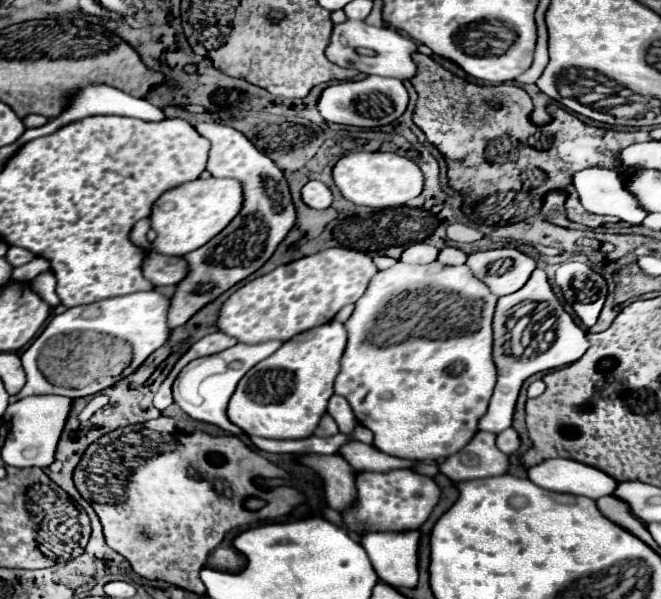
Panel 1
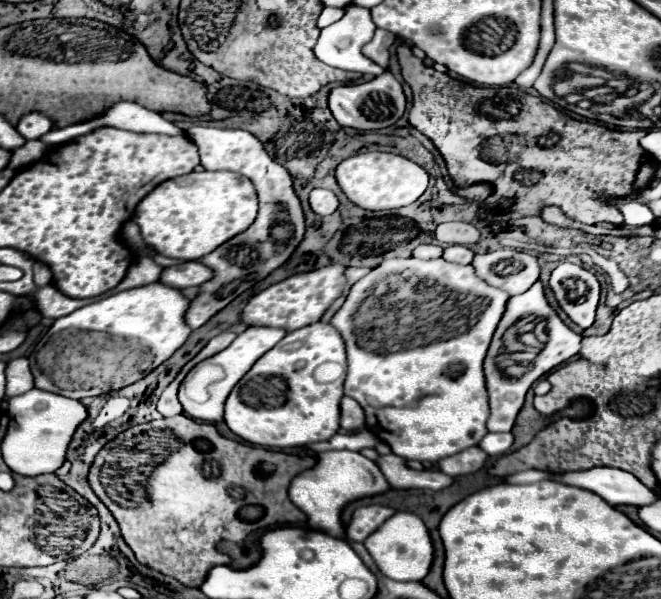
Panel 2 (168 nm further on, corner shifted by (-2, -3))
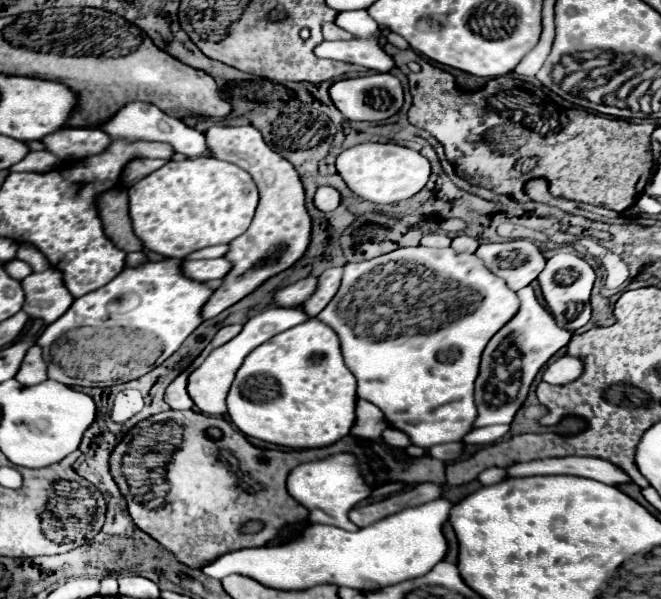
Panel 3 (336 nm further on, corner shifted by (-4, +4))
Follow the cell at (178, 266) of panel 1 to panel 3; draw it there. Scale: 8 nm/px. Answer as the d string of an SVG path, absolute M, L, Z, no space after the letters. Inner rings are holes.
M224 257L220 259L200 259L200 261L190 261L184 259L182 261L182 273L188 279L194 281L210 281L210 279L222 279L228 271L230 271L232 263L226 261Z

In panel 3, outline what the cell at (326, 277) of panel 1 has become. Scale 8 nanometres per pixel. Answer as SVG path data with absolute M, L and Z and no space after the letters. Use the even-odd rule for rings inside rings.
M310 275L306 279L300 279L300 281L292 283L292 285L286 285L282 289L278 289L276 295L274 295L274 303L278 307L298 309L298 307L302 307L314 295L316 289L318 289L318 277Z

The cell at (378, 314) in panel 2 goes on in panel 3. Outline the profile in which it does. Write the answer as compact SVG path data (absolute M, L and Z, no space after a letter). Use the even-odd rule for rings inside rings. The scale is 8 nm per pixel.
M400 247L372 261L348 263L336 297L318 315L330 325L342 343L346 367L358 381L358 397L384 411L390 427L404 431L412 445L430 449L442 443L462 441L476 421L474 381L480 355L492 335L518 311L518 295L492 275L476 255L456 253L452 247Z

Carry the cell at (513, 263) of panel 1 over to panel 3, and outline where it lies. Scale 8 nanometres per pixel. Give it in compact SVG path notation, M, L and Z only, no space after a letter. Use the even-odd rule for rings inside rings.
M528 239L480 245L476 255L494 275L502 277L512 291L530 285L546 265L540 249Z

